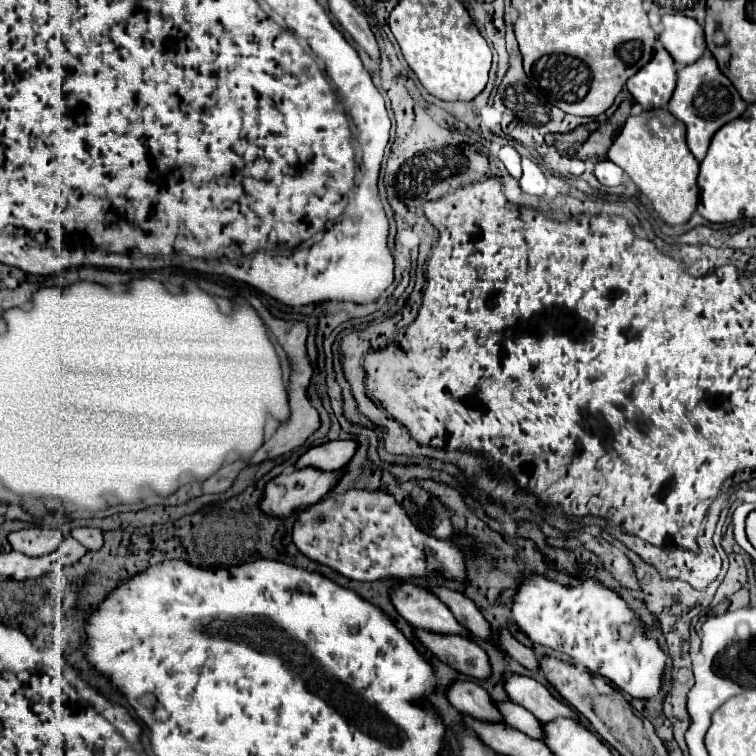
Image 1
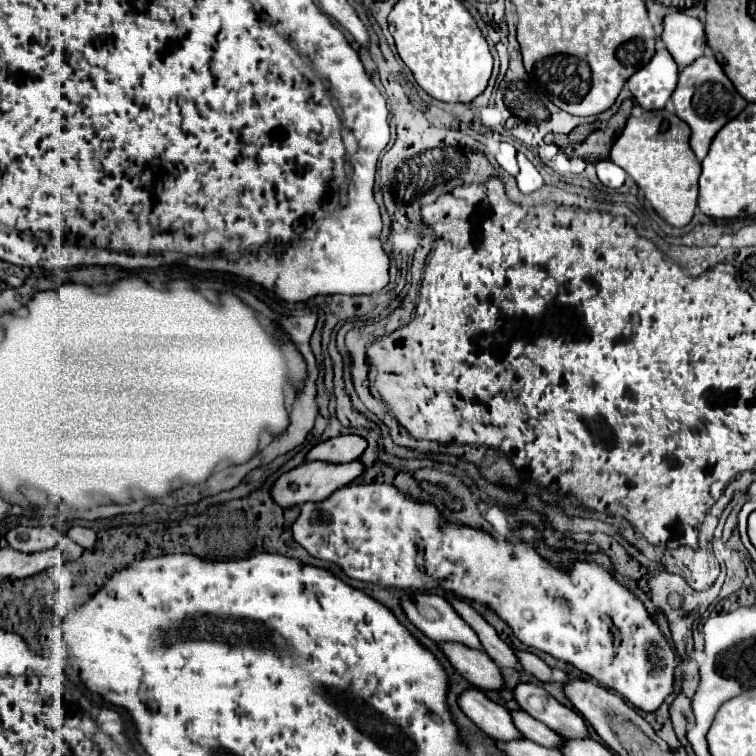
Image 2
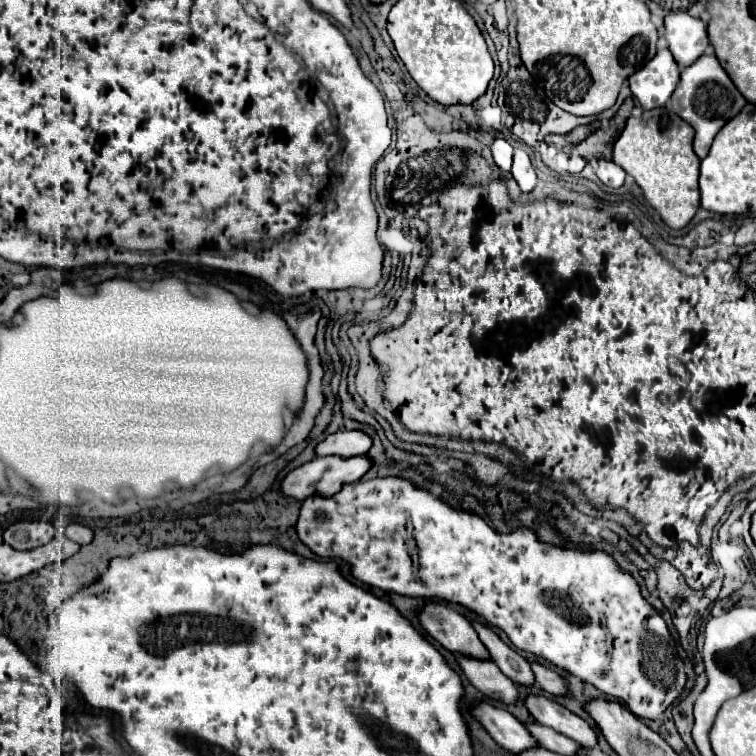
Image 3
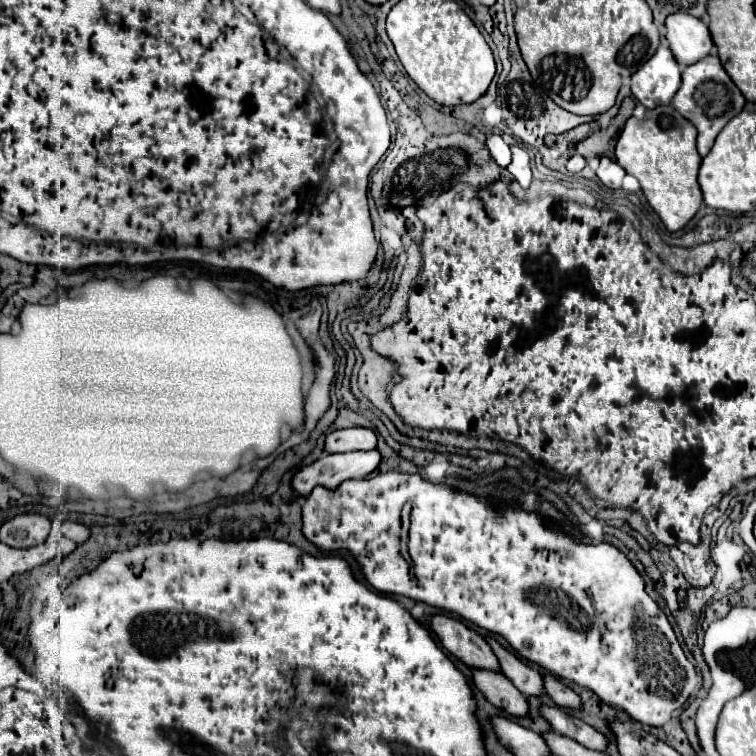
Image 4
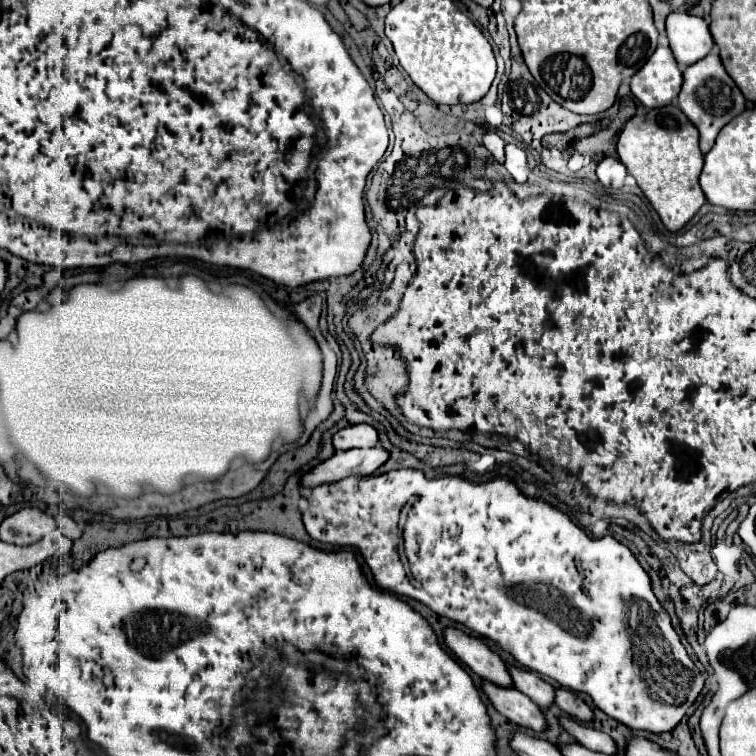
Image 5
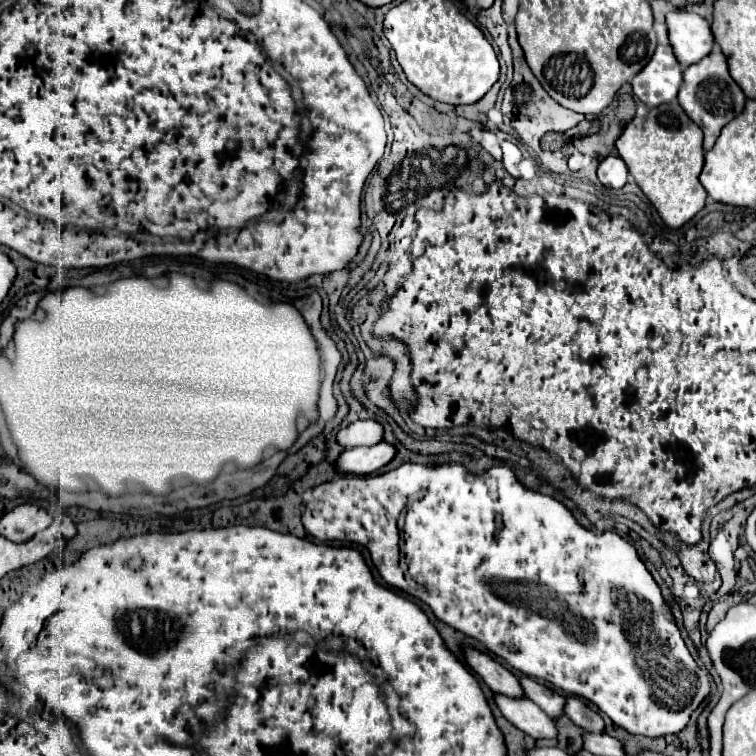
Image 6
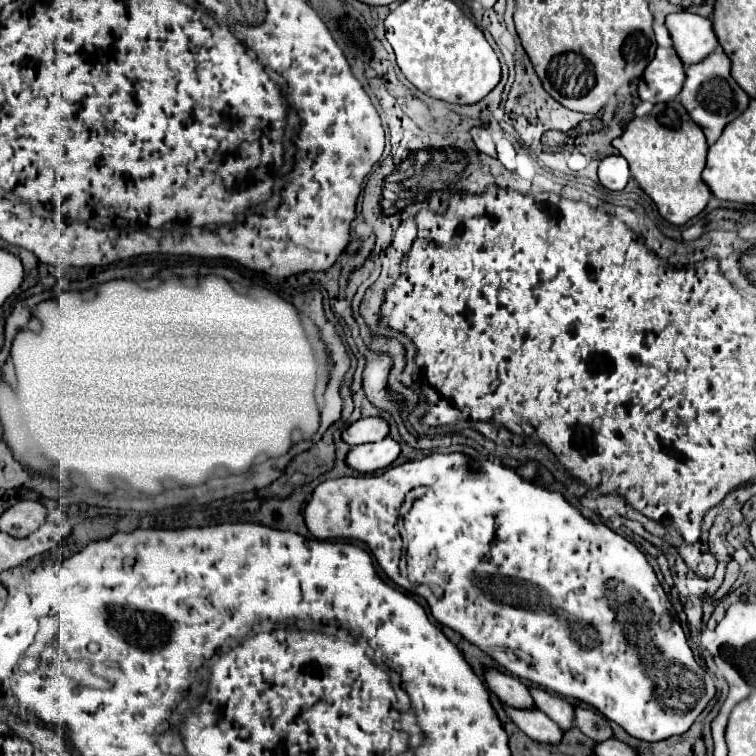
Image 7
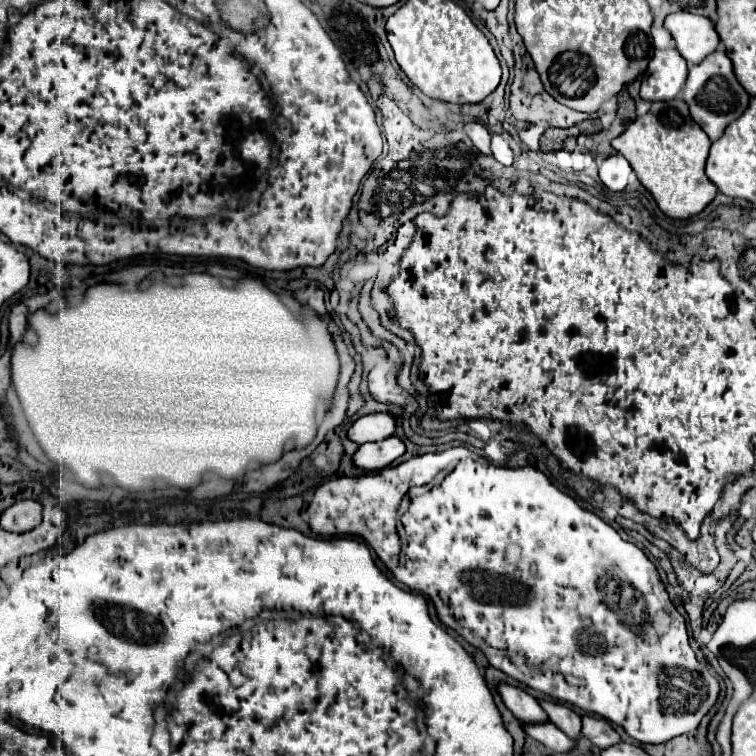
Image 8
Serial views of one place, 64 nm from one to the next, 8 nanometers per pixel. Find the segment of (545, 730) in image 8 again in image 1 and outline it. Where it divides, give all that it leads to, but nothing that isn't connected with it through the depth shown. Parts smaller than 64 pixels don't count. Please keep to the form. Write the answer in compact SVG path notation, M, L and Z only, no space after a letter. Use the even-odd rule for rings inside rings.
M414 630L416 640L428 648L438 660L446 662L450 668L470 676L470 678L488 678L490 660L488 654L466 636L438 636L428 630Z

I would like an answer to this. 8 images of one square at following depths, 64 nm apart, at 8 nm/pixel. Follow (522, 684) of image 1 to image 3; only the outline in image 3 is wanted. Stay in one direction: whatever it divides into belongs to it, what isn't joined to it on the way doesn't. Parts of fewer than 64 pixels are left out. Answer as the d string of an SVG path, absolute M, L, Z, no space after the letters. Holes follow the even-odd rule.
M528 694L524 700L524 706L528 708L528 712L532 714L536 722L554 728L556 732L576 740L580 746L590 746L590 748L598 746L596 732L588 726L588 722L572 714L568 708L564 708L556 700L550 700L538 694Z

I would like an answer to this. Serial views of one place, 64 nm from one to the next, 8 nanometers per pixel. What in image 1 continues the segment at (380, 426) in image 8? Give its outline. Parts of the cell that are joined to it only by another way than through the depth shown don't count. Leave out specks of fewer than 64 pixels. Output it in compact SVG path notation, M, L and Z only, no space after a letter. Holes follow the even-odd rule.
M336 440L336 442L328 442L322 446L314 446L308 452L304 452L298 462L294 464L294 468L316 468L316 470L340 470L346 466L346 462L354 456L356 452L356 442L350 440Z

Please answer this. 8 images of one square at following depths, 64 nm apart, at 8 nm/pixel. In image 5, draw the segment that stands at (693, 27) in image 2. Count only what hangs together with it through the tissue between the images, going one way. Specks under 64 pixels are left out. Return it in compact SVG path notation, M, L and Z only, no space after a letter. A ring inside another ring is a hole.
M684 12L668 14L666 34L670 40L670 48L676 56L676 62L682 68L704 58L714 46L708 24L692 14L684 14Z

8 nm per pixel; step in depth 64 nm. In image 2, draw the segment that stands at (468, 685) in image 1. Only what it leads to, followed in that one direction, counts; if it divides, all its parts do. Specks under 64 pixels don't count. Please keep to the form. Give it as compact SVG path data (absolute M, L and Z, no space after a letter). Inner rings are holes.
M466 688L458 696L458 706L488 736L498 740L522 738L522 734L512 724L510 712L504 706L492 702L480 688Z

